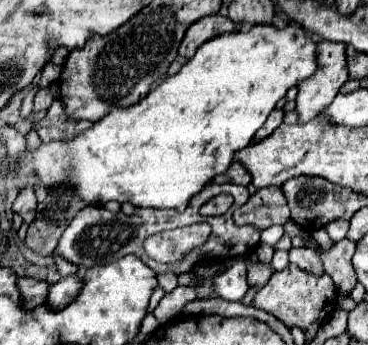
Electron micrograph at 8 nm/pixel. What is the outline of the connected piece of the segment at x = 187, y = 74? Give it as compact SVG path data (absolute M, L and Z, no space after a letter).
M294 23L282 29L276 29L276 25L252 25L246 31L218 35L200 45L196 55L174 77L168 77L136 105L112 109L110 115L70 143L42 143L36 151L26 151L20 163L20 189L34 185L32 173L36 171L46 189L52 183L72 183L88 205L104 205L116 199L118 203L130 201L136 207L184 209L192 195L228 169L238 149L252 143L254 133L286 91L316 73L316 51L318 43L306 35L304 27Z

